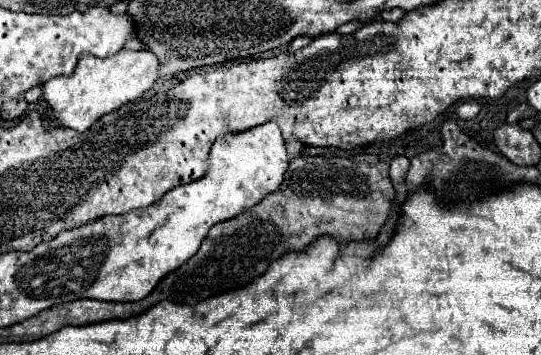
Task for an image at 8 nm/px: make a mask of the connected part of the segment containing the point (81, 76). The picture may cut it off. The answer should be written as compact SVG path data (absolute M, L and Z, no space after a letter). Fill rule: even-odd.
M120 50L116 52L114 56L108 56L108 58L94 58L94 56L84 56L80 62L78 62L78 68L74 70L72 76L54 76L52 80L48 80L44 84L44 98L48 100L48 104L52 106L52 114L54 118L58 120L60 126L66 126L66 128L74 128L76 132L84 132L88 130L100 116L112 112L112 110L118 110L122 104L130 102L130 100L136 100L138 96L142 96L146 90L152 88L152 84L156 82L158 78L158 58L148 52L148 50L138 50L138 52L132 52L132 50Z

